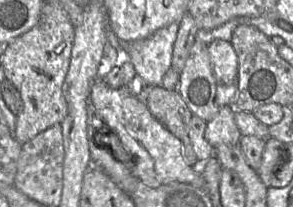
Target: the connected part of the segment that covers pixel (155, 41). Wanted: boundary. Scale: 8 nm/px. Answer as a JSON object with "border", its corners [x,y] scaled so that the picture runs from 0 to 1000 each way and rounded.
{"border":[[[587,111],[495,188],[416,213],[420,285],[457,319],[474,396],[549,415],[563,353],[587,324],[604,150],[608,111]]]}

